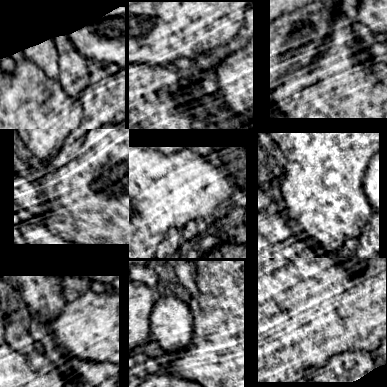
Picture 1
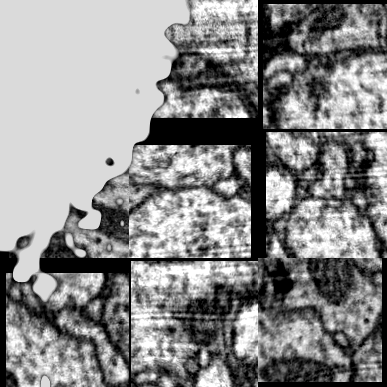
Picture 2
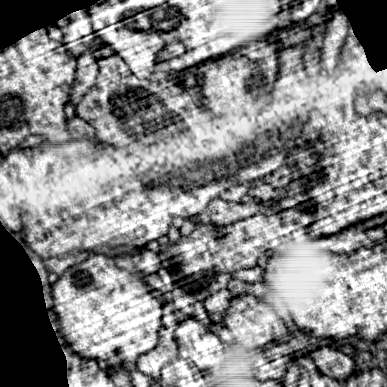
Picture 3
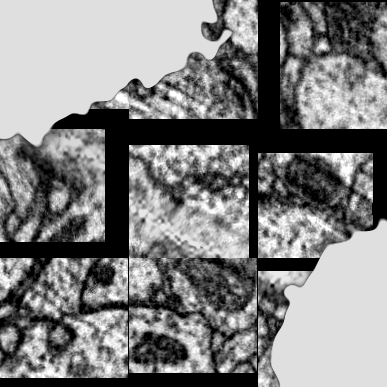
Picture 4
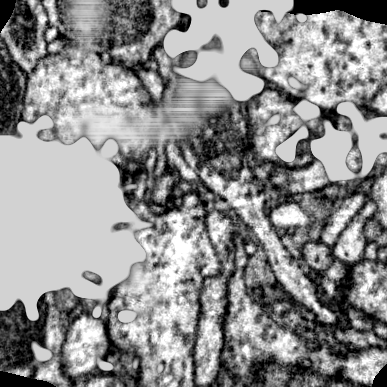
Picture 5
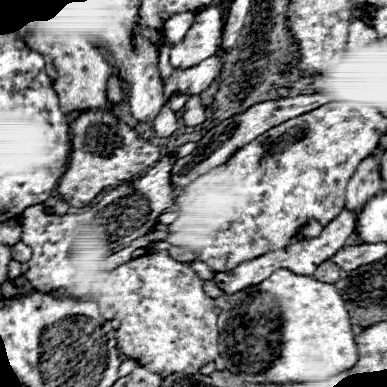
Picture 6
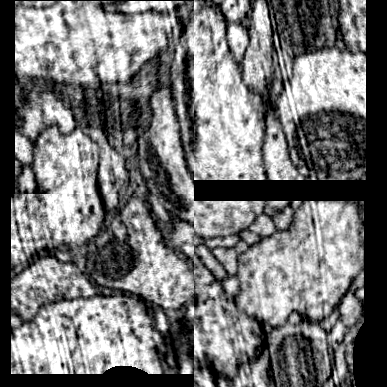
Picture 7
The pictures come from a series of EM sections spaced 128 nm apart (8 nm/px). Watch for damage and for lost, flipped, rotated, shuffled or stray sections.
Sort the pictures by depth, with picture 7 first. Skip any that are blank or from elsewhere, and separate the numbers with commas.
7, 6, 5, 4, 3, 2, 1

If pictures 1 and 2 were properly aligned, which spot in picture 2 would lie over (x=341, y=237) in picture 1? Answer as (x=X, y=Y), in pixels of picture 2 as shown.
(x=215, y=88)

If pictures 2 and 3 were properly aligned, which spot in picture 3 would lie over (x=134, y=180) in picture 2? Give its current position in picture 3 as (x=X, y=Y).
(x=76, y=144)

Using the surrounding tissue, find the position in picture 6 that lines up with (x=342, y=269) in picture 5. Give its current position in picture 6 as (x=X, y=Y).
(x=192, y=32)

